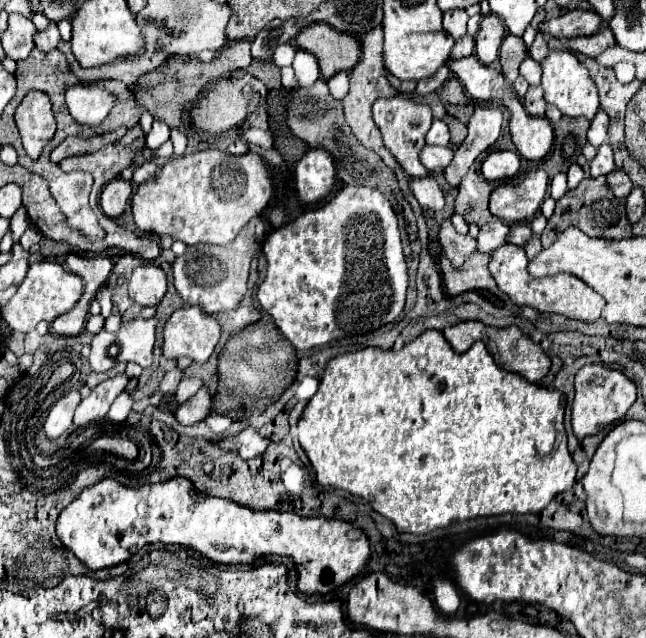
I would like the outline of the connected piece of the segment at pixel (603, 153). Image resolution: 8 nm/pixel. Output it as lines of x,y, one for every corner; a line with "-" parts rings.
602,144
598,148
596,158
590,162
590,176
608,176
614,170
614,156
612,156
612,146
610,144

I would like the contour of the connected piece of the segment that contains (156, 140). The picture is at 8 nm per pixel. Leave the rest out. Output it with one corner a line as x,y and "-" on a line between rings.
154,120
152,130
150,130
150,134
146,136
146,146
154,150
154,148
160,148
166,140
170,140
170,128
168,128
164,122

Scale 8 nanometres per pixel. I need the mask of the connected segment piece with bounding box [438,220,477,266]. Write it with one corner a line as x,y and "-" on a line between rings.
444,220
440,224
440,246
444,250
444,256
448,256
448,260
452,264
462,264
468,256
471,256
477,250
477,243
470,236
462,236
454,230
450,220

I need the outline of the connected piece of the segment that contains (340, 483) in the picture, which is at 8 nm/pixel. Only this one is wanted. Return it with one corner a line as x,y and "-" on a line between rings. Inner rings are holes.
426,330
416,340
404,344
402,350
380,350
380,348
364,348
350,354
340,354
332,358
324,370
324,376
320,380
318,392
312,396
312,400
306,404
300,420
298,420
298,440
302,450
306,452
314,472
316,482
320,486
334,486
348,490
354,496
360,496
364,500
370,500
370,506
394,522
398,532
408,534
428,534
436,528
448,528
452,522
466,522
472,518
482,516
500,516
500,514
538,514
542,512
558,494
572,488
576,478
576,466
572,462
572,456
566,448
566,432
564,432
564,406
566,396
544,388
532,382
526,382
514,372
500,370
486,346
478,340
474,342
464,354
456,354
450,344
446,344
446,338
438,330
-
426,358
428,364
424,370
418,368
418,360

